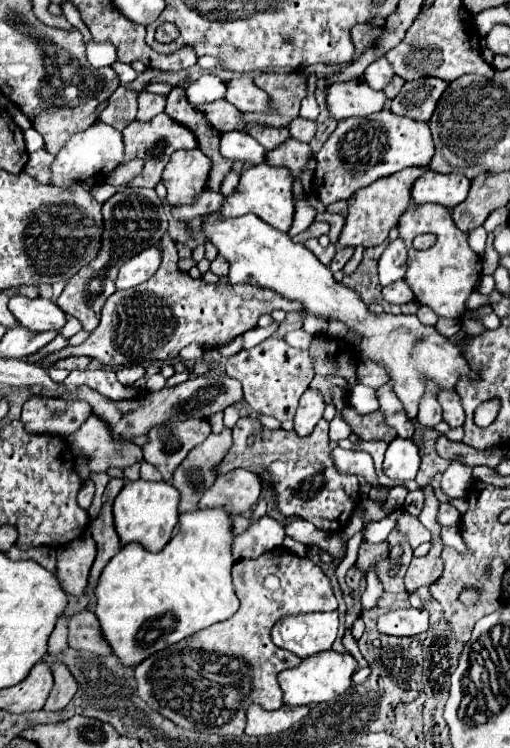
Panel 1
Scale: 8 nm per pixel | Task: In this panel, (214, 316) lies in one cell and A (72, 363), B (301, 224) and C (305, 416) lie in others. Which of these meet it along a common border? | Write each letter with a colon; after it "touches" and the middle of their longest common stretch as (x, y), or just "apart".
A: touches (71, 356)
B: apart
C: apart

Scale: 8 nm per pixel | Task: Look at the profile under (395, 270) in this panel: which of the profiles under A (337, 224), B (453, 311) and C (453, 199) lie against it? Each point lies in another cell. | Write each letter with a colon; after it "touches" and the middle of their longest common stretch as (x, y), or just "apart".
A: apart
B: touches (406, 255)
C: apart

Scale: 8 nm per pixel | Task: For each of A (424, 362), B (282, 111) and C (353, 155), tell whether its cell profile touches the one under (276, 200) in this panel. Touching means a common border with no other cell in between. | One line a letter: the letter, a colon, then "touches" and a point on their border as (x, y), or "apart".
A: touches (257, 217)
B: apart
C: apart

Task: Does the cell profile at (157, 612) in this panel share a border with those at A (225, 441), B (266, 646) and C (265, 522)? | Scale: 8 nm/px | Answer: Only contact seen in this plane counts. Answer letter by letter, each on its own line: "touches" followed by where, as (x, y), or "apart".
A: touches (189, 511)
B: touches (208, 625)
C: touches (231, 549)

